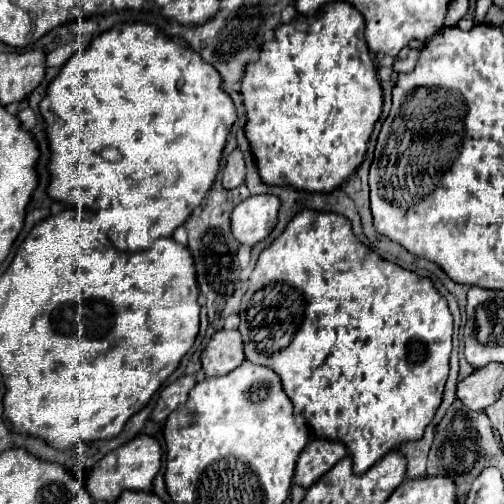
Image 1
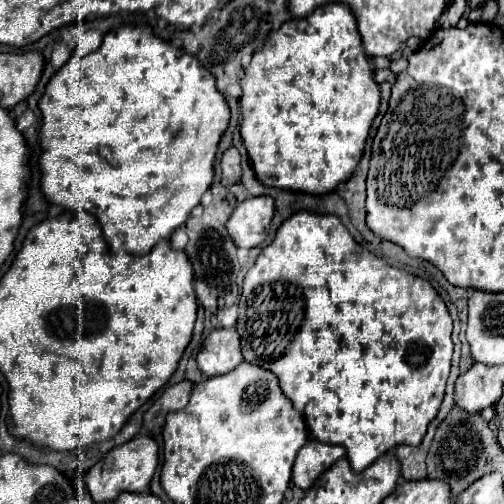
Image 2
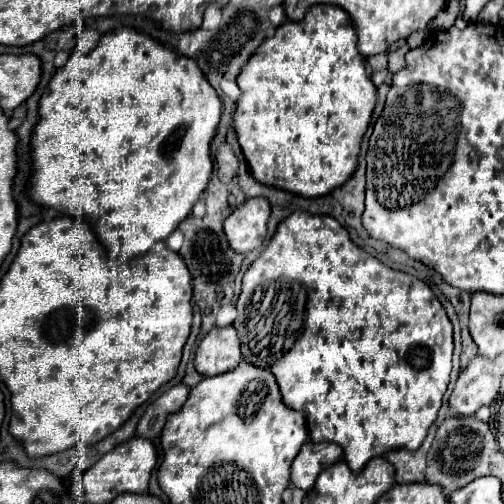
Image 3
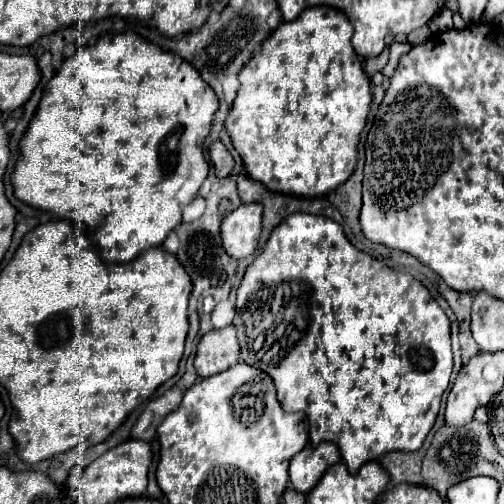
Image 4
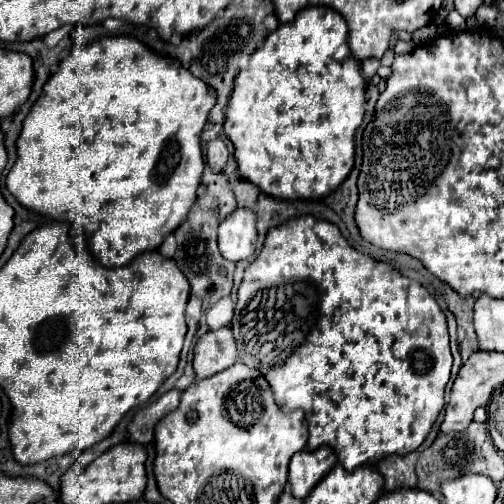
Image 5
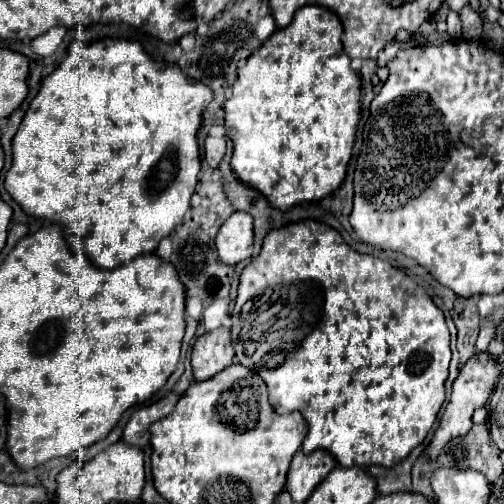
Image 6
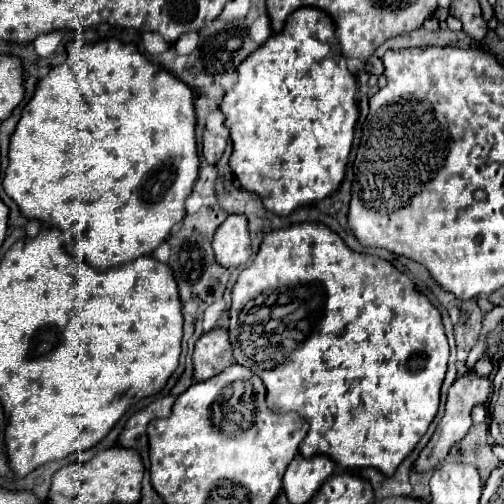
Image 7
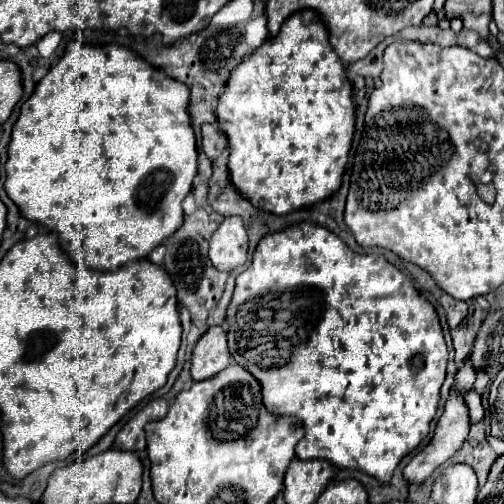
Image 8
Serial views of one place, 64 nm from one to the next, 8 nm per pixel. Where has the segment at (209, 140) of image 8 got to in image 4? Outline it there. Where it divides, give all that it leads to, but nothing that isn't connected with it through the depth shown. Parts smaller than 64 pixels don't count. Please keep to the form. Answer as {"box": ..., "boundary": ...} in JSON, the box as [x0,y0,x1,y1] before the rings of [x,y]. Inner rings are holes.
{"box":[210,140,234,178],"boundary":[[[216,140],[210,144],[210,160],[212,160],[212,166],[216,170],[216,176],[220,178],[226,178],[232,174],[232,168],[234,168],[234,158],[230,156],[230,152],[226,150],[226,146]]]}

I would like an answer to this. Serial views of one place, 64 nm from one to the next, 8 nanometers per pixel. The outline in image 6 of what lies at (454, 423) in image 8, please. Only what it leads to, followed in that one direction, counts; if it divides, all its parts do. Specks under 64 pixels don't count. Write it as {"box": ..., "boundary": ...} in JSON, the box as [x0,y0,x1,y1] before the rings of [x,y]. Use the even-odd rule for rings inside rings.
{"box":[424,354,500,460],"boundary":[[[480,354],[480,356],[472,356],[464,368],[460,370],[458,378],[454,380],[452,384],[452,394],[450,394],[450,400],[444,408],[444,414],[442,414],[442,428],[438,426],[432,442],[426,446],[424,450],[424,456],[428,456],[428,460],[436,460],[442,452],[442,448],[452,440],[452,438],[458,438],[458,436],[464,436],[470,428],[472,428],[472,412],[480,406],[484,406],[496,386],[496,380],[500,380],[500,366],[498,366],[498,360],[488,360],[488,354]]]}

